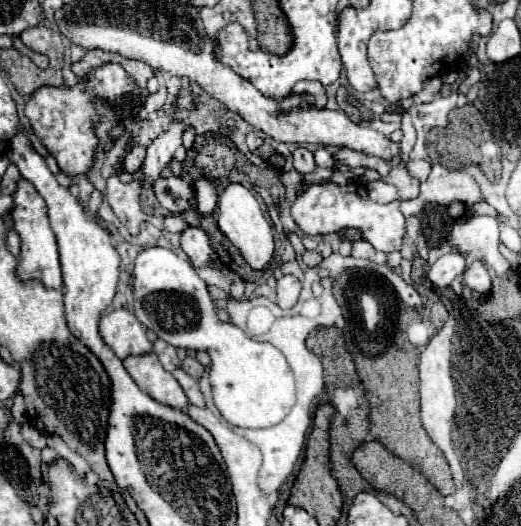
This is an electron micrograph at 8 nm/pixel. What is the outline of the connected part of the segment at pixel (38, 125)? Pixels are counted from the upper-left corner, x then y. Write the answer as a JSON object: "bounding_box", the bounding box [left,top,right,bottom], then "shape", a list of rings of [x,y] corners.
{"bounding_box":[24,64,134,176],"shape":[[[106,64],[94,70],[86,80],[82,80],[74,88],[54,88],[54,86],[38,88],[26,102],[24,114],[30,120],[34,134],[40,138],[46,150],[56,158],[58,166],[68,176],[78,176],[78,174],[86,174],[92,168],[94,150],[98,144],[94,136],[94,126],[98,122],[98,116],[92,100],[106,98],[114,102],[130,92],[134,92],[134,80],[130,80],[126,70],[120,64]]]}

